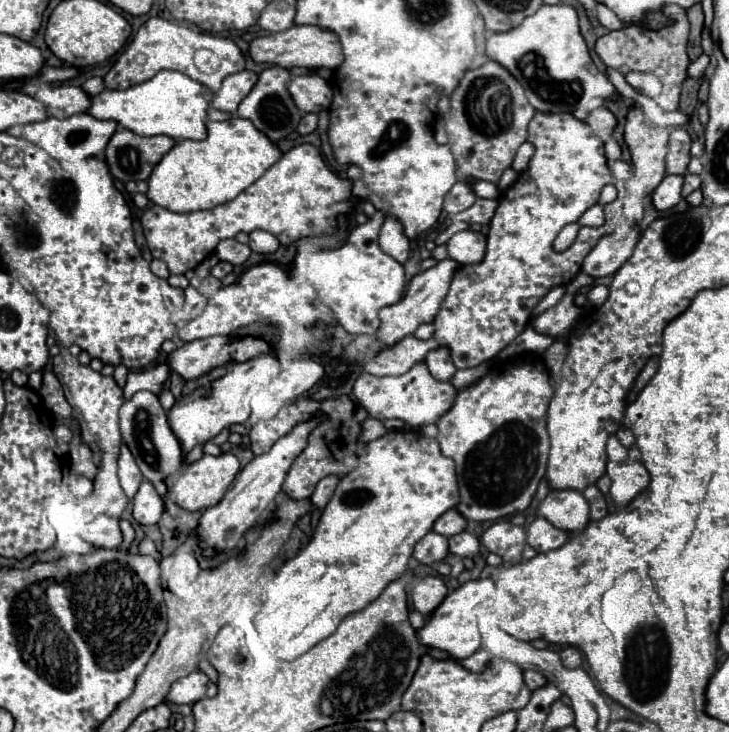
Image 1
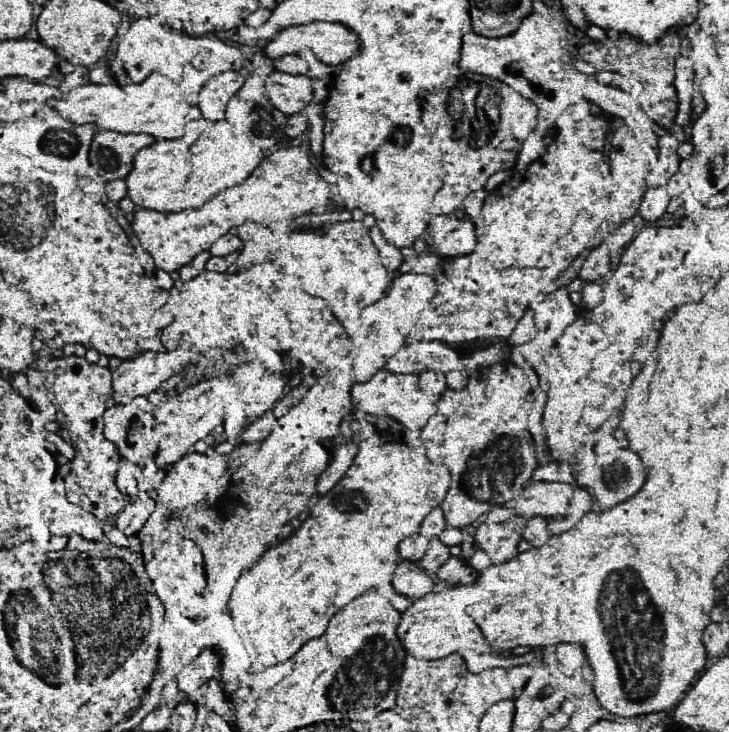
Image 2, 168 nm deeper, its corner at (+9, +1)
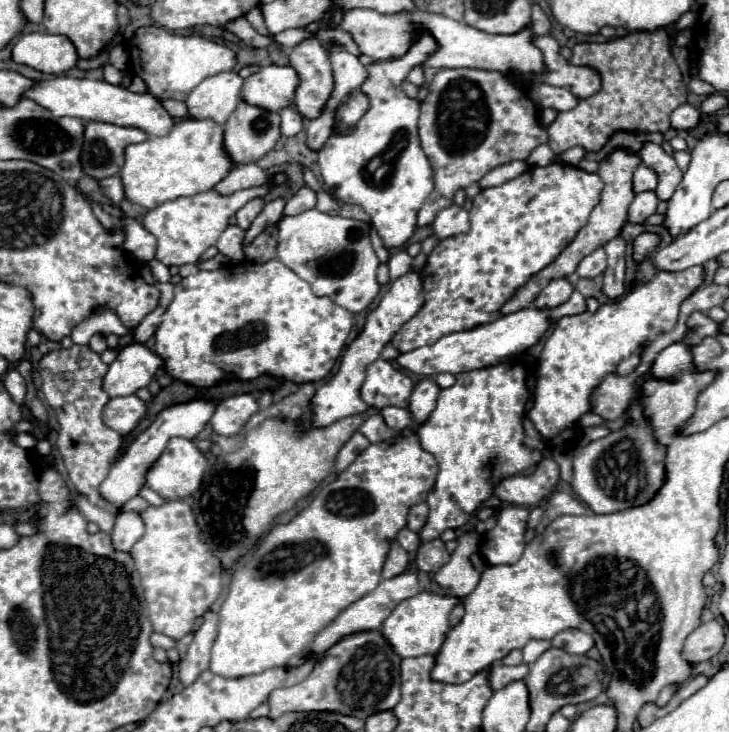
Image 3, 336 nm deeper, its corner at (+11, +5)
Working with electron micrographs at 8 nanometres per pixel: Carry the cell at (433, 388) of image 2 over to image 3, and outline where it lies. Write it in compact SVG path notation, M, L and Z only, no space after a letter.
M424 378L416 384L410 396L410 412L416 424L422 424L430 416L432 408L436 408L438 392L440 392L440 386L432 378Z

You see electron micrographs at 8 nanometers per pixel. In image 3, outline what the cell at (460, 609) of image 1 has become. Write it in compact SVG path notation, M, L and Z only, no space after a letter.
M420 592L404 602L400 602L392 614L382 624L384 638L396 648L396 654L402 658L408 656L422 656L422 654L436 654L440 646L446 640L446 634L450 630L448 614L456 604L460 604L462 598L458 596L446 596L446 594L432 594L432 592Z

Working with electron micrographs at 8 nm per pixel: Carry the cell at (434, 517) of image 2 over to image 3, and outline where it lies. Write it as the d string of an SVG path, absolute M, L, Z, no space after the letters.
M422 502L422 504L416 504L410 508L410 514L408 514L408 528L412 528L414 532L420 532L424 528L428 520L428 506Z

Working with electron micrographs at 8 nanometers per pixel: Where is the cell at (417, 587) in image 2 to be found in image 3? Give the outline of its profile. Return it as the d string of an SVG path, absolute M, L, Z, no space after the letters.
M396 540L390 546L384 570L382 570L382 578L394 578L402 572L406 572L410 568L410 554L404 552L404 548L400 548L400 544L396 544Z

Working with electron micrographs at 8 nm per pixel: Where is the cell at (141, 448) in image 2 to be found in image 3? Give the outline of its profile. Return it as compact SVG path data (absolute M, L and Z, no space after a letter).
M124 396L124 398L110 398L104 406L102 422L120 432L122 436L128 436L146 416L146 404L136 396Z

